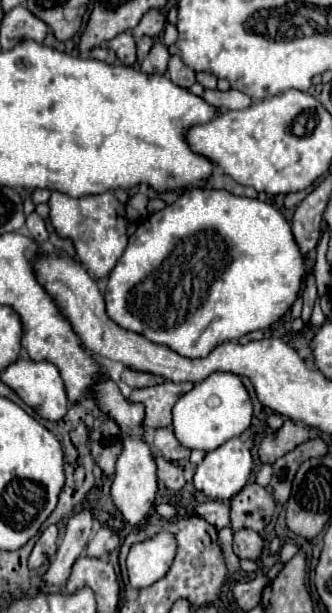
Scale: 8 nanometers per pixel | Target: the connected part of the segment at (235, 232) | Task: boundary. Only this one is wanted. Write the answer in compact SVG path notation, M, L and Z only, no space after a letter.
M212 188L186 190L186 192L182 192L182 196L178 200L180 202L174 202L172 206L166 206L164 210L152 214L130 236L124 254L120 256L114 270L110 272L110 280L108 280L108 286L106 286L106 292L104 292L106 312L118 326L122 326L126 330L132 330L132 332L138 332L138 334L146 336L148 340L152 340L154 344L164 344L164 346L172 348L174 352L178 352L180 356L186 356L186 358L204 358L216 346L220 346L224 342L238 340L240 336L244 336L248 332L254 332L254 330L266 330L274 322L278 322L290 310L290 306L296 302L296 298L300 294L300 288L304 284L304 278L308 274L308 268L306 268L306 258L300 252L300 246L298 246L298 242L292 234L290 222L272 204L256 200L256 198L234 196L226 190L212 190Z

